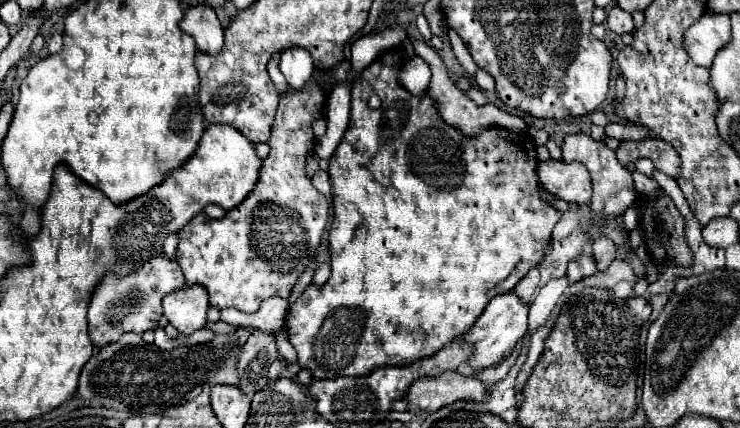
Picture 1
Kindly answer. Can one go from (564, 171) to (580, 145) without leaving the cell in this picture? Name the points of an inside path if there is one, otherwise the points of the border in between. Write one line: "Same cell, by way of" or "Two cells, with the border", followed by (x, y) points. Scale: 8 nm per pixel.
Two cells, with the border (562, 159), (564, 159), (566, 162), (581, 162), (588, 169), (588, 172), (591, 176), (591, 183), (593, 188), (593, 196), (590, 205)

